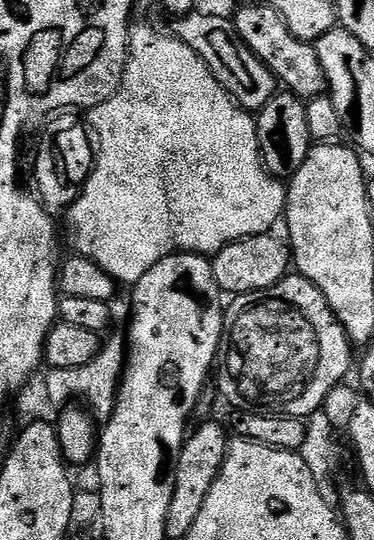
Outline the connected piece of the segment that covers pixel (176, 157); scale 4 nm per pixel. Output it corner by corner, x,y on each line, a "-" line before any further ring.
133,23
128,30
128,65
120,83
120,89
106,102
90,109
86,116
86,127
94,145
92,173
80,191
80,197
72,203
72,232
76,235
75,251
81,256
89,256
98,266
102,266
112,279
121,285
134,286
162,258
171,256
177,250
219,250
235,240
245,240
251,236
271,233
276,223
281,223
286,203
286,188
277,177
264,167
264,156
260,153
260,143
256,133
256,122
251,111
245,110
233,100
214,78
210,66
186,42
182,42
171,31
163,32
152,24

